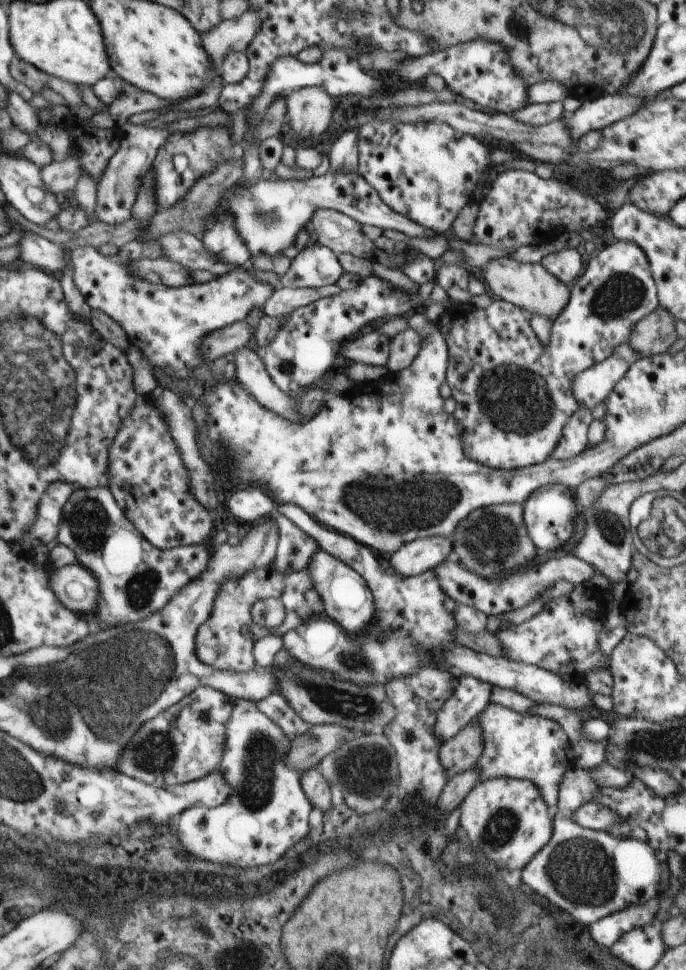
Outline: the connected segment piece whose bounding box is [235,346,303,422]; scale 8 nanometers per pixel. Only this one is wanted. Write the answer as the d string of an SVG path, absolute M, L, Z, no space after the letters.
M250 347L235 351L235 374L246 393L253 396L263 407L292 422L302 422L293 396L281 391L266 370L262 355Z

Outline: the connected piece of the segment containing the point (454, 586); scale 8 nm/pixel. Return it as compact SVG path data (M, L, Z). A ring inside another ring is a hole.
M562 554L560 558L554 556L554 558L548 559L543 564L534 563L532 566L524 567L522 570L514 572L512 576L498 576L493 581L489 581L484 577L478 577L476 573L464 568L453 556L435 566L433 571L440 583L441 589L454 602L474 607L488 616L510 612L530 604L558 579L579 585L590 583L594 576L598 574L595 572L595 568L590 566L585 560L570 554Z

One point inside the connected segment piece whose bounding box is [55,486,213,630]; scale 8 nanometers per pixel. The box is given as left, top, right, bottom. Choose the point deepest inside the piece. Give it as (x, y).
(136, 580)

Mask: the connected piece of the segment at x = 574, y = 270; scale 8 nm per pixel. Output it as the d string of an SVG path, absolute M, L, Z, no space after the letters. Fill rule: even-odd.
M581 248L562 249L541 257L540 264L560 282L572 284L584 268Z

